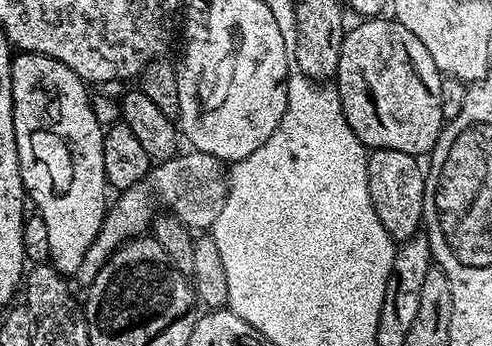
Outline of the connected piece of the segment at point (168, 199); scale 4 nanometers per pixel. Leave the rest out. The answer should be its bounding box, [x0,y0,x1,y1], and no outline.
[75,150,229,289]

